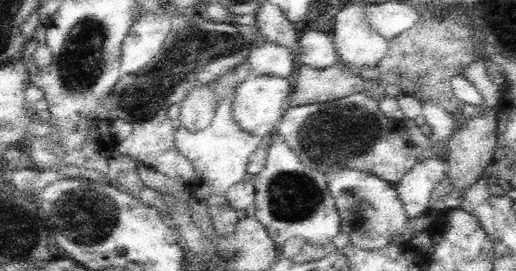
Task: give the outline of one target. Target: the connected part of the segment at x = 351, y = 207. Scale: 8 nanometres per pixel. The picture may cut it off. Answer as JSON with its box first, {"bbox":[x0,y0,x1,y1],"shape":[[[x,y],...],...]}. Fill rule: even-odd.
{"bbox":[326,168,408,248],"shape":[[[340,168],[334,172],[326,174],[327,185],[330,194],[335,198],[335,205],[340,213],[340,230],[346,232],[350,236],[350,244],[358,246],[358,248],[384,248],[384,246],[392,242],[392,238],[396,234],[407,231],[408,215],[404,210],[404,205],[397,193],[396,183],[386,182],[382,178],[378,178],[375,174],[367,172],[366,170],[358,170],[357,168]]]}

